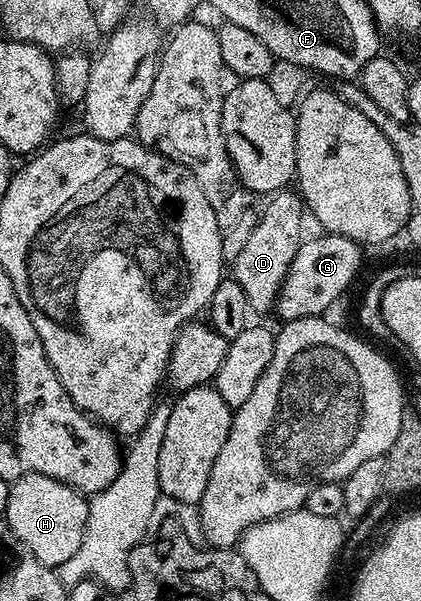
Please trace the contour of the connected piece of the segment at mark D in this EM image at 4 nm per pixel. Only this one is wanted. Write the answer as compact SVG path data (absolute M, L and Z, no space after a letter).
M282 190L270 200L273 201L266 206L265 213L242 242L231 272L232 279L243 286L243 294L247 294L247 302L254 313L265 312L268 308L270 311L276 305L291 262L295 262L295 254L303 243L301 219L307 216L307 209L296 191Z

